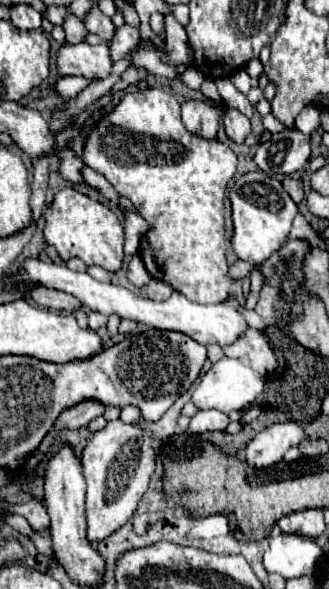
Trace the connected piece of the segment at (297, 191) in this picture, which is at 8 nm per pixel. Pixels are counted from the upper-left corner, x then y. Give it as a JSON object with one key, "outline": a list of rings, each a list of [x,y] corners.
{"outline":[[[287,176],[287,178],[283,180],[283,186],[285,186],[287,194],[289,194],[297,204],[303,200],[303,184],[301,184],[301,180],[295,180],[295,178]]]}

